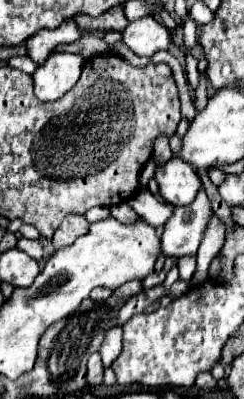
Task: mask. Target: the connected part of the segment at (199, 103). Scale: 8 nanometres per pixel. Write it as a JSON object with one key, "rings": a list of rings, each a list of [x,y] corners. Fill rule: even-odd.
{"rings":[[[200,71],[200,83],[198,83],[198,87],[194,89],[194,105],[196,105],[196,109],[204,109],[204,107],[206,107],[206,101],[208,101],[206,85],[208,85],[206,71]]]}

